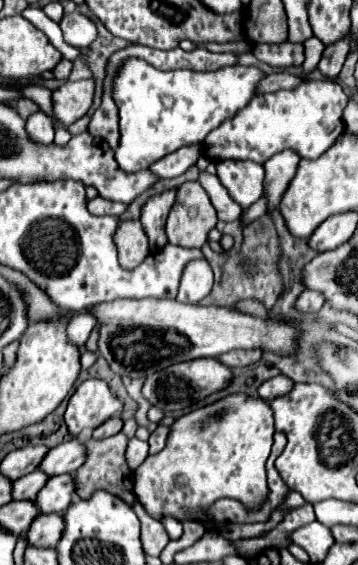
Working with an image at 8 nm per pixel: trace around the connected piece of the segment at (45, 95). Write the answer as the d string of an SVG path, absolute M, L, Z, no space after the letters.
M38 85L24 86L18 89L17 91L20 92L25 97L31 99L33 102L35 102L39 106L40 111L52 117L53 115L51 99L52 91Z

